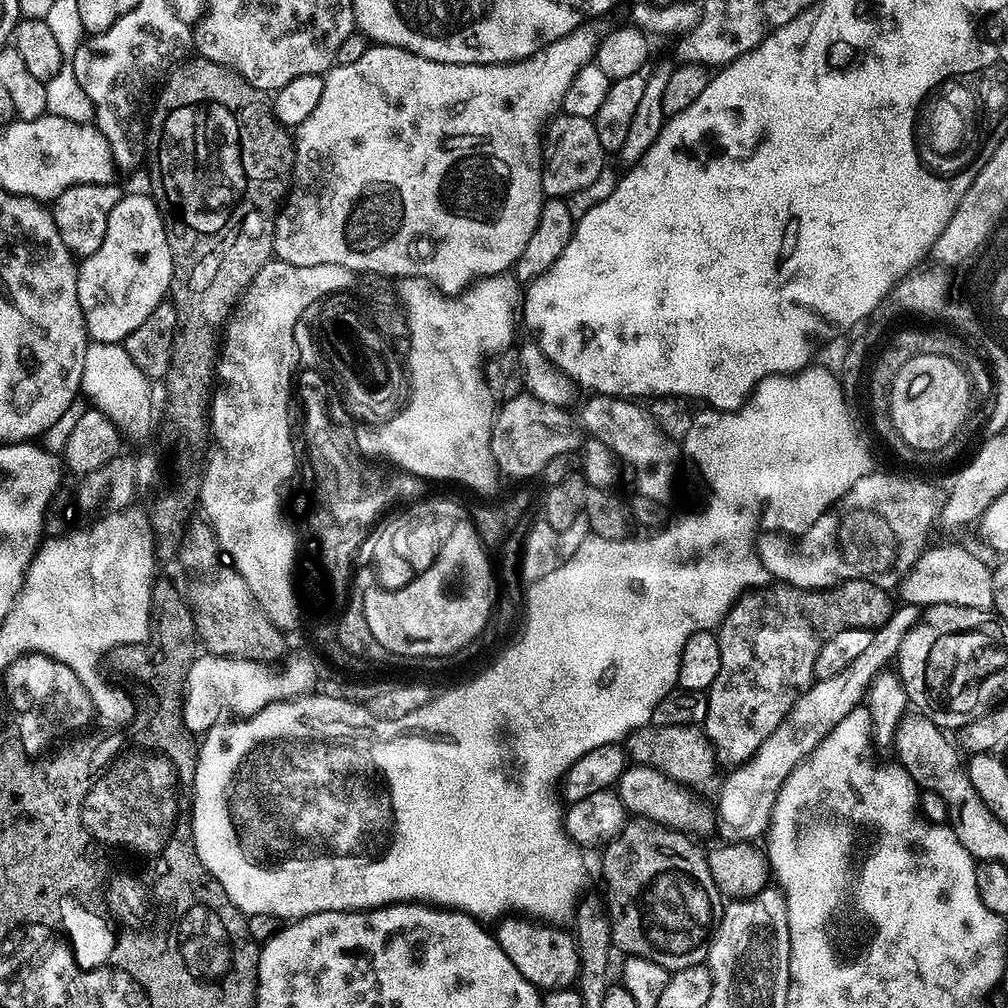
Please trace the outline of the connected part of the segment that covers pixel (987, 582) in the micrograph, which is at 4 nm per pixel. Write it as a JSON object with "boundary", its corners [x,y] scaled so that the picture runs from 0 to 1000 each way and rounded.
{"boundary":[[[944,542],[917,547],[897,574],[891,580],[893,595],[899,599],[924,601],[945,599],[959,603],[983,604],[986,600],[985,564],[976,556],[971,556],[960,544]]]}

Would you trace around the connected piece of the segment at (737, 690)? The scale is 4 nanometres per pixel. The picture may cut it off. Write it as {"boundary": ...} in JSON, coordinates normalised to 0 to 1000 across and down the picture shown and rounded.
{"boundary":[[[841,575],[830,579],[828,583],[788,583],[785,581],[759,582],[757,585],[740,587],[714,616],[710,627],[712,646],[716,649],[716,661],[712,673],[702,682],[700,712],[697,716],[699,730],[709,746],[711,759],[725,764],[731,758],[739,758],[749,748],[752,740],[772,724],[772,720],[781,715],[786,702],[795,689],[810,675],[808,657],[812,645],[840,623],[870,624],[885,611],[887,598],[878,584],[867,581],[858,575]]]}

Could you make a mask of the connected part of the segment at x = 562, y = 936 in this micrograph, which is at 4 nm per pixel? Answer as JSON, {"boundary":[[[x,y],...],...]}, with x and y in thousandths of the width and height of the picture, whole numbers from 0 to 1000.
{"boundary":[[[518,907],[503,908],[493,919],[490,923],[492,934],[506,954],[514,960],[514,964],[534,982],[548,983],[564,979],[572,973],[575,951],[572,950],[570,932],[564,924],[562,926],[554,922],[557,920],[542,915],[529,915]]]}

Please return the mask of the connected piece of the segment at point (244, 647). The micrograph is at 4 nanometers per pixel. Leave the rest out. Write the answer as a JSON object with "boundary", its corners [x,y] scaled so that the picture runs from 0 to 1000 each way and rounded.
{"boundary":[[[202,514],[190,515],[187,519],[183,541],[179,543],[177,560],[183,563],[187,579],[190,582],[186,584],[185,591],[194,615],[197,638],[201,642],[203,639],[206,642],[203,644],[212,651],[235,651],[241,655],[253,655],[261,661],[281,656],[284,651],[283,628],[254,596],[246,578],[236,569],[226,568],[221,559],[218,537],[214,535],[209,520]]]}

